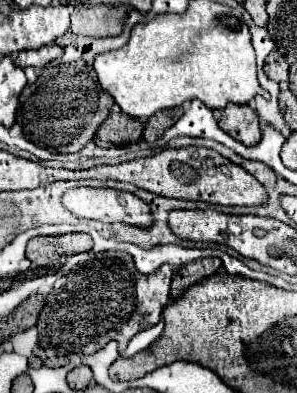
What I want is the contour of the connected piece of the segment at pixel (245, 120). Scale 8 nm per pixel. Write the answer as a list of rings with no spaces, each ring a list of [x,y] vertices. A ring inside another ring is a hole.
[[[228,104],[222,112],[220,112],[220,120],[218,120],[220,128],[234,136],[234,140],[246,144],[246,146],[254,146],[258,144],[262,132],[260,132],[260,120],[258,114],[250,108],[250,106],[238,106],[238,104]]]

